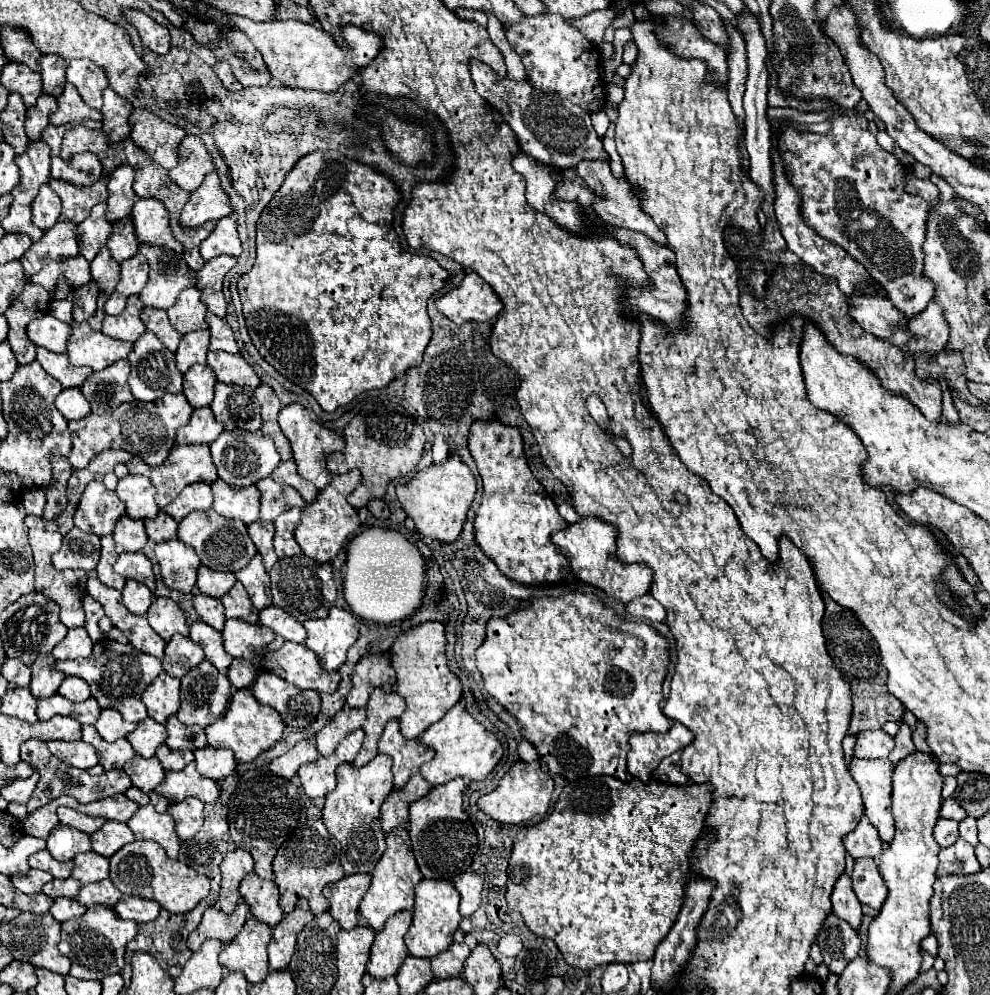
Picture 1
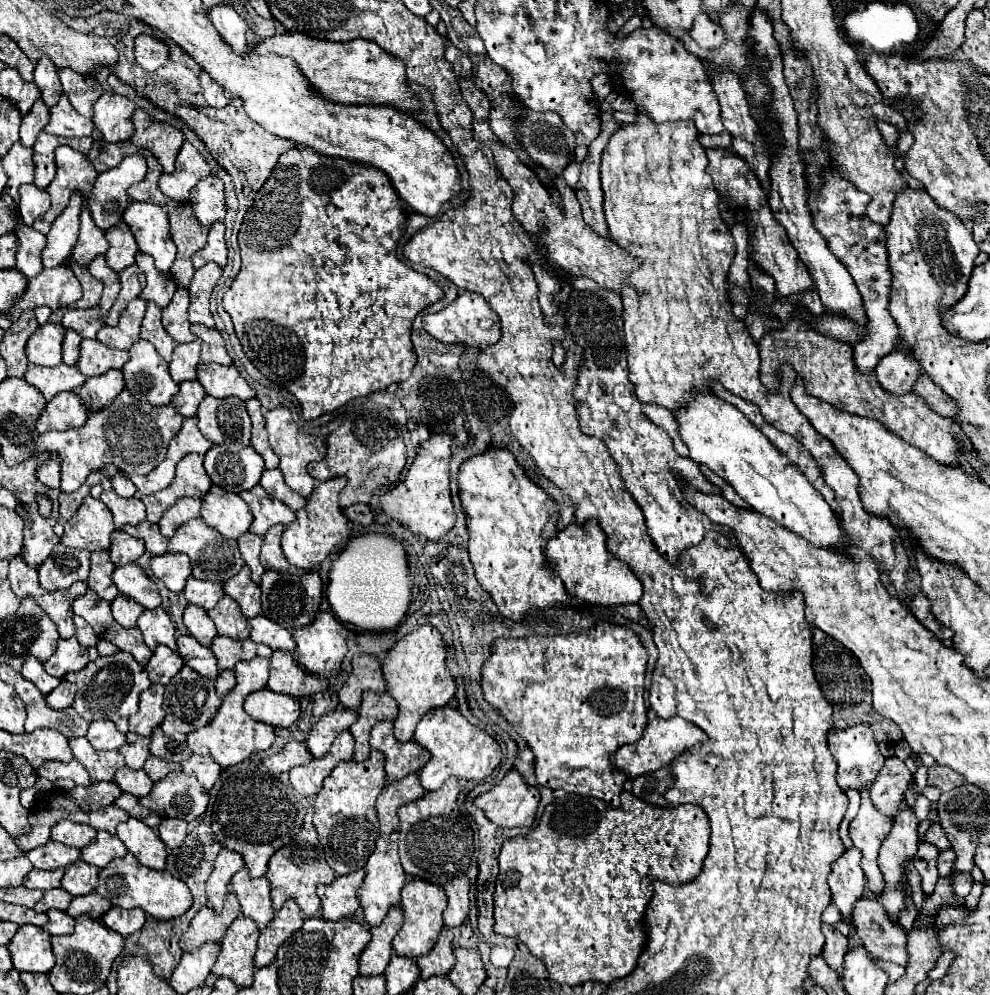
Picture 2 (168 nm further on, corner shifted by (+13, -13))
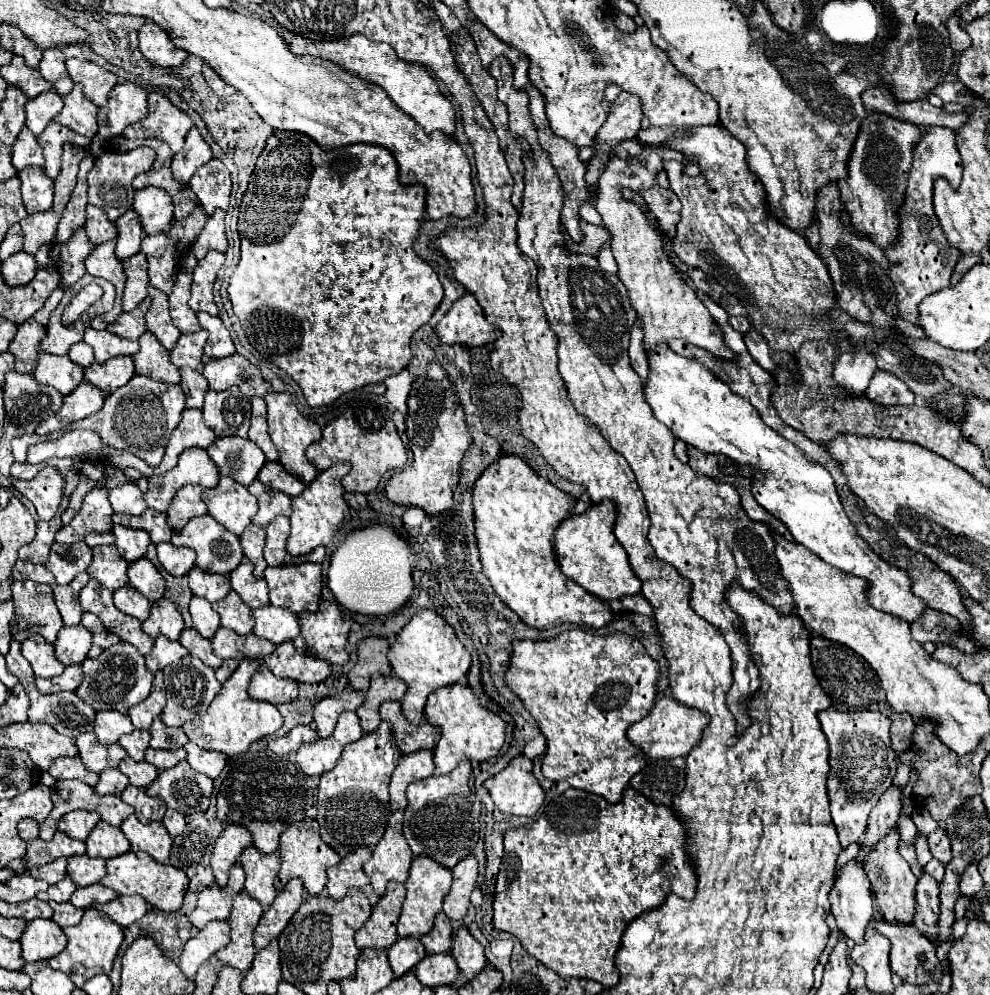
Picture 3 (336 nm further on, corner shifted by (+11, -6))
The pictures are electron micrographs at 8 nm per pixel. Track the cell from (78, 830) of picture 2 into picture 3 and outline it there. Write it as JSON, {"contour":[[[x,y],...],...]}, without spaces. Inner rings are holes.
{"contour":[[[75,810],[75,812],[65,814],[65,816],[59,820],[57,828],[59,828],[61,832],[65,832],[67,836],[75,838],[75,840],[87,840],[89,832],[95,828],[95,824],[97,824],[99,820],[101,820],[101,818],[99,818],[97,814],[93,814],[93,812]]]}

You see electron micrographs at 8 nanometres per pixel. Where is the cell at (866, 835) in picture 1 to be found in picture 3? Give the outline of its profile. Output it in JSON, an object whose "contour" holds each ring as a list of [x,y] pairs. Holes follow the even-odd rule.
{"contour":[[[851,860],[829,894],[831,914],[837,920],[841,932],[855,944],[863,944],[865,928],[873,920],[873,892],[867,874],[855,860]]]}

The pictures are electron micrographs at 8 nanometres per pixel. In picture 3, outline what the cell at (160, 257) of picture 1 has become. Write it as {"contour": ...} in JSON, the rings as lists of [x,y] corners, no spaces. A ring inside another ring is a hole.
{"contour":[[[195,206],[195,210],[187,216],[187,220],[173,220],[171,222],[171,228],[167,232],[159,232],[155,236],[145,236],[143,242],[141,242],[141,250],[145,252],[147,256],[147,262],[149,262],[149,282],[151,286],[159,288],[161,292],[169,294],[173,284],[175,284],[175,276],[177,276],[177,270],[179,270],[179,258],[183,256],[183,252],[187,248],[190,248],[195,241],[197,236],[201,233],[207,222],[209,214],[203,212],[203,206]]]}

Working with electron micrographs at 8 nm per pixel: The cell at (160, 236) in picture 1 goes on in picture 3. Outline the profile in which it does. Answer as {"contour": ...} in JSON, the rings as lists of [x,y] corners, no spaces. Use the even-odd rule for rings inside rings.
{"contour":[[[147,186],[147,188],[135,192],[133,210],[139,214],[139,218],[143,222],[143,230],[147,234],[167,230],[173,220],[171,196],[155,186]]]}

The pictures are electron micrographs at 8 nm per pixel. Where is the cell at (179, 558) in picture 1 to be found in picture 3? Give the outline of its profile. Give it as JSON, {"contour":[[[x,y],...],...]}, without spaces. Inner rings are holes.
{"contour":[[[169,542],[157,546],[161,566],[173,576],[185,576],[195,566],[195,552],[191,548],[173,546]]]}

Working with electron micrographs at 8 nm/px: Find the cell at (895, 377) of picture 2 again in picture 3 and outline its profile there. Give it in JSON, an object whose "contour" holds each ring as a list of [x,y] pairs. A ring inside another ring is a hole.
{"contour":[[[877,370],[865,392],[865,398],[879,406],[909,406],[913,404],[915,394],[897,376]]]}

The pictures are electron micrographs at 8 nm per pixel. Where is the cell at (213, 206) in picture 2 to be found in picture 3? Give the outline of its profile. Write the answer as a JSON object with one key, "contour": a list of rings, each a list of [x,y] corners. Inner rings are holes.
{"contour":[[[211,158],[207,164],[203,164],[191,176],[189,186],[209,214],[213,214],[213,210],[217,208],[227,210],[231,194],[231,178],[229,170],[223,166],[219,158]]]}

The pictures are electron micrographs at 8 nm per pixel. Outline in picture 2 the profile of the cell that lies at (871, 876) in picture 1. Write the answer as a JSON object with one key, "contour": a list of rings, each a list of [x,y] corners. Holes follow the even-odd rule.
{"contour":[[[861,897],[853,907],[851,923],[873,957],[899,965],[907,963],[907,937],[899,925],[889,921],[879,899]]]}

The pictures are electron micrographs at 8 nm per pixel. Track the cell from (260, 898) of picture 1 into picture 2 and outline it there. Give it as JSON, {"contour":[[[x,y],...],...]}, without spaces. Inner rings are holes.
{"contour":[[[241,869],[237,875],[233,875],[229,887],[231,887],[231,893],[237,895],[245,917],[253,919],[259,927],[269,925],[275,913],[271,909],[269,881],[265,877],[251,879],[247,869]]]}

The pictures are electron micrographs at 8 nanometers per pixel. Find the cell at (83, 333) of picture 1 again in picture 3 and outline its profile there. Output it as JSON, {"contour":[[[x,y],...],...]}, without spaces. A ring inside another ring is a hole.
{"contour":[[[87,328],[83,340],[93,348],[97,362],[105,362],[109,358],[123,356],[123,354],[133,356],[135,352],[139,352],[139,344],[135,340],[127,340],[127,338],[115,336],[111,332],[107,332],[107,330]]]}

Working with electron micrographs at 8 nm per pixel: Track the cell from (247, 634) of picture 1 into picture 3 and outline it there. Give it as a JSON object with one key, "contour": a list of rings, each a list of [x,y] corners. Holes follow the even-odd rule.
{"contour":[[[220,627],[217,634],[213,636],[213,650],[222,660],[245,658],[245,636],[237,634],[233,630]]]}

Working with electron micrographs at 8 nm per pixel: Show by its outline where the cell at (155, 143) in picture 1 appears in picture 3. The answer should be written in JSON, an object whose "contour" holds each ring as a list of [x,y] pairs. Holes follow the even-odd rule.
{"contour":[[[159,92],[149,94],[149,114],[139,120],[139,138],[159,138],[179,152],[185,144],[185,134],[191,130],[193,120],[169,102]]]}

